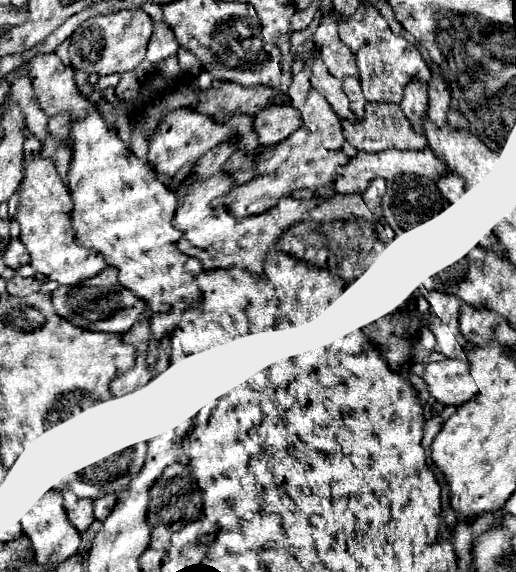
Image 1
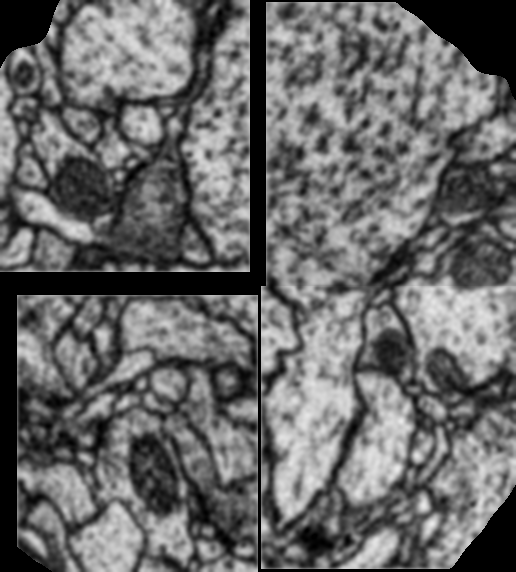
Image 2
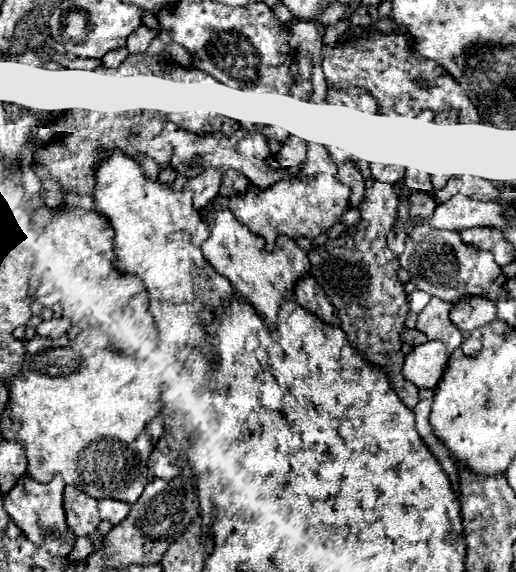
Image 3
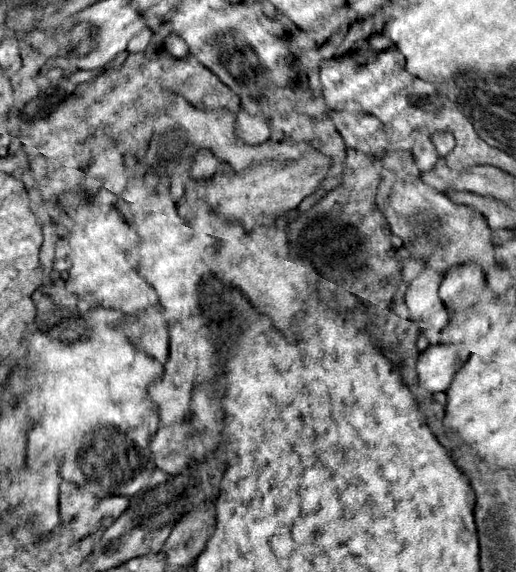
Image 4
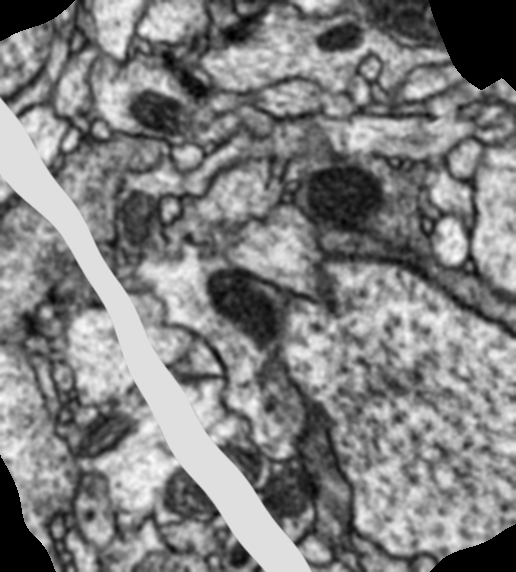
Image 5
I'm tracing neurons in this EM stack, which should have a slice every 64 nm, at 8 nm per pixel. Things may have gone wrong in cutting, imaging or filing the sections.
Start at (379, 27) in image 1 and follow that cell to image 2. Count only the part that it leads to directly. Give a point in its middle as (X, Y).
(26, 326)

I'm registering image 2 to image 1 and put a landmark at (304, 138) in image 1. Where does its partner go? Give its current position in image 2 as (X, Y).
(156, 349)

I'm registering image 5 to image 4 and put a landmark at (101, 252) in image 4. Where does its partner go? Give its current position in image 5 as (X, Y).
(91, 349)

